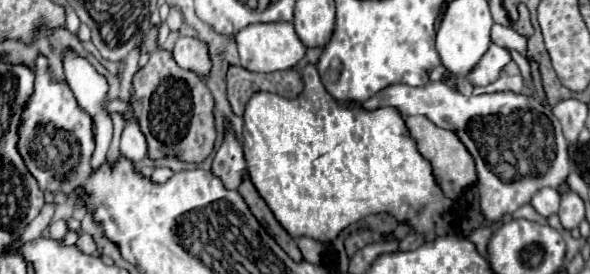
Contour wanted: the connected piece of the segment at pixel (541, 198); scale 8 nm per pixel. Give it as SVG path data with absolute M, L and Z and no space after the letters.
M552 187L540 189L540 191L532 197L532 207L534 207L540 215L544 215L544 217L556 213L558 207L560 207L560 195L558 195L558 189L552 189Z

